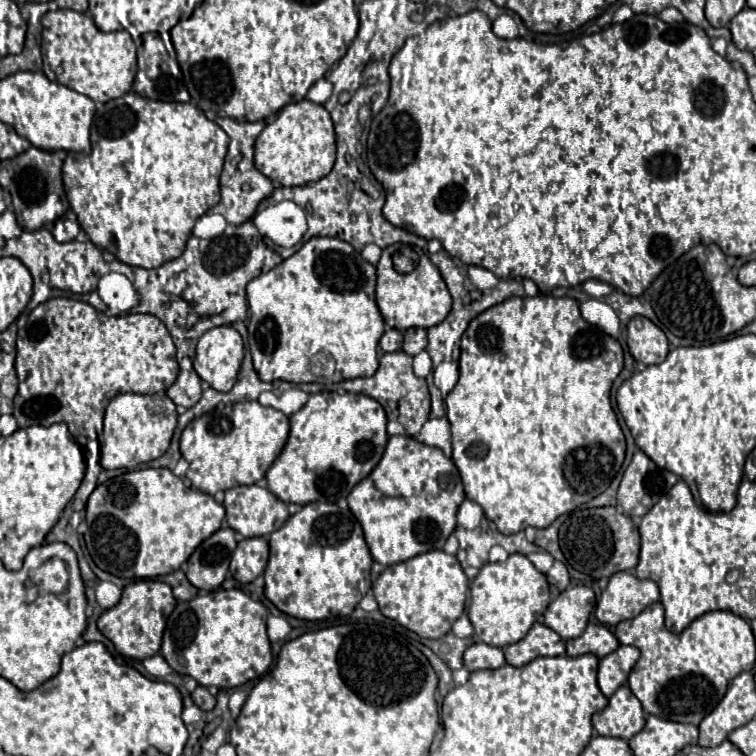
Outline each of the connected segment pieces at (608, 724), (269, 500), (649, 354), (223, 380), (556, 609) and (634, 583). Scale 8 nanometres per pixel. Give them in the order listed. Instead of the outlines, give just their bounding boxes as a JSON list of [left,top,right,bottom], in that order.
[[592,685,646,741],[224,485,288,537],[628,317,670,365],[194,325,244,391],[544,585,596,639],[596,571,660,625]]

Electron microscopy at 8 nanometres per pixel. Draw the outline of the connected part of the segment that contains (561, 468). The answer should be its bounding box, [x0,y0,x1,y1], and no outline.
[446,295,626,535]

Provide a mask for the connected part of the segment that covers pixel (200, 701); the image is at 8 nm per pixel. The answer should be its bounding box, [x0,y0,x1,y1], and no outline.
[192,685,216,711]

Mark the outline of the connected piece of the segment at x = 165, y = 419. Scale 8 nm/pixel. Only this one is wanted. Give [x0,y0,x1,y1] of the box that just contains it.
[99,393,176,469]

